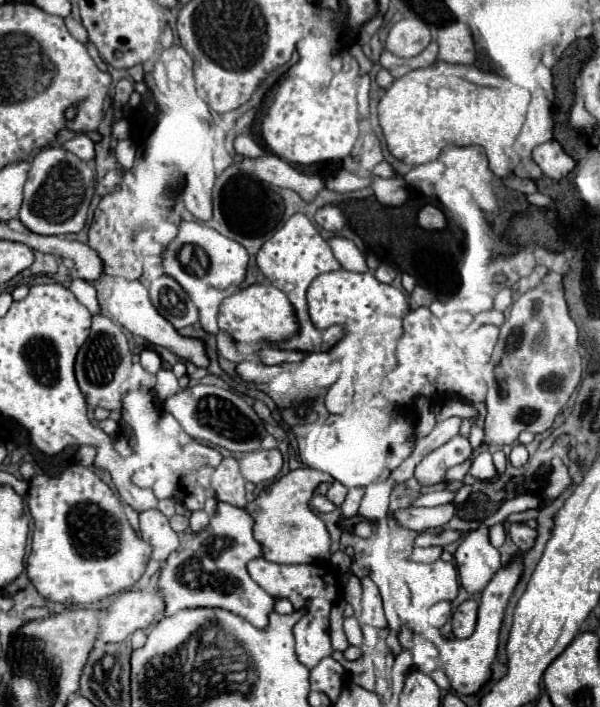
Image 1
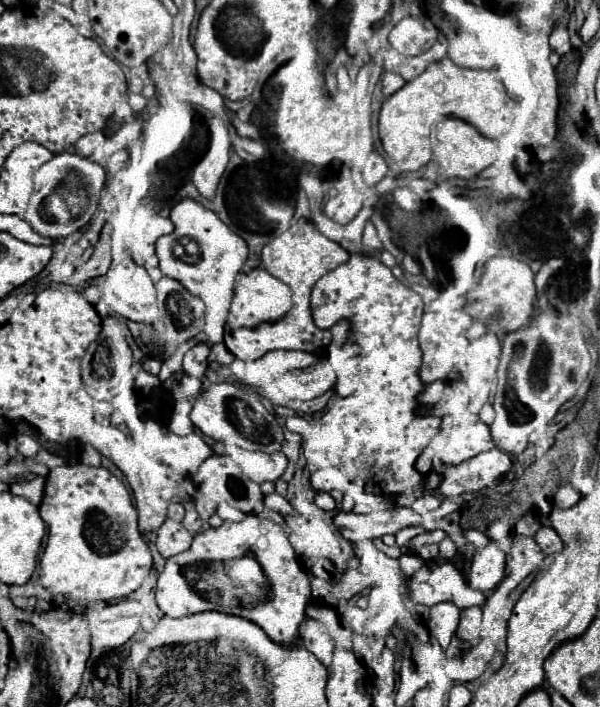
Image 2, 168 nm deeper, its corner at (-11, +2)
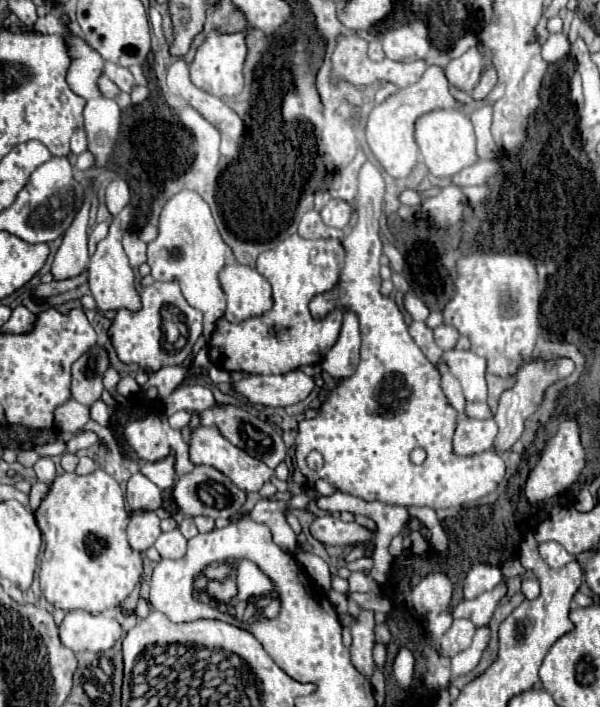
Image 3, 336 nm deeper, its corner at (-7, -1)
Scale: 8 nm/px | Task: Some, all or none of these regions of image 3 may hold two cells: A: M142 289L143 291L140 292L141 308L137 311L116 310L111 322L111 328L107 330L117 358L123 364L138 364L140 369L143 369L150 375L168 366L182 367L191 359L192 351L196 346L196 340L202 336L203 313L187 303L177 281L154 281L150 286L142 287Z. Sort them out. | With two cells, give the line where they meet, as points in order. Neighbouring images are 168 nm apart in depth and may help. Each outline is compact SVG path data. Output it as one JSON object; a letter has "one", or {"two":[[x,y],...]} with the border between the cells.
{"A":"one"}

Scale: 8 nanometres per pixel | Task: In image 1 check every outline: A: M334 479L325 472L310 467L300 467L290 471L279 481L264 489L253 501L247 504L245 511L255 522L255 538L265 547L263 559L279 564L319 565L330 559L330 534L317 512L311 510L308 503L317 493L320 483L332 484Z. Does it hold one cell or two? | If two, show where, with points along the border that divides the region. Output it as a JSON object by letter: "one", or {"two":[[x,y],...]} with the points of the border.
{"A":"one"}

